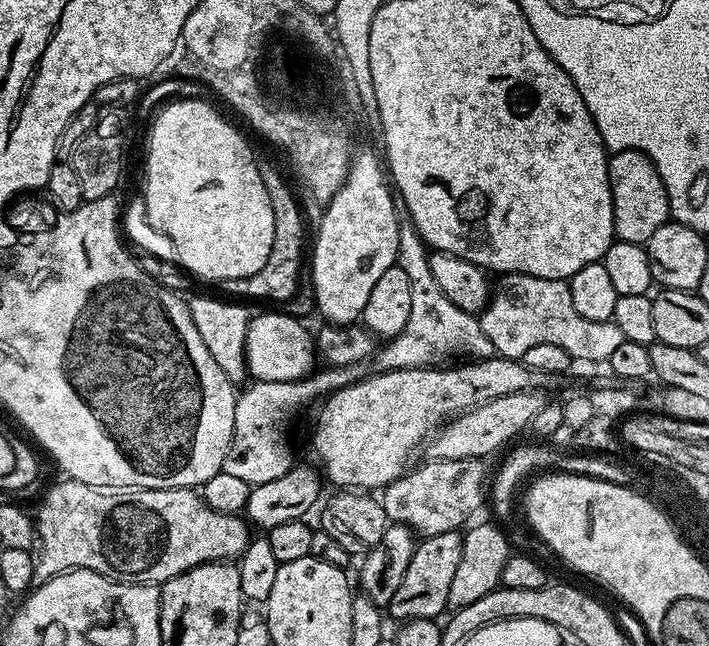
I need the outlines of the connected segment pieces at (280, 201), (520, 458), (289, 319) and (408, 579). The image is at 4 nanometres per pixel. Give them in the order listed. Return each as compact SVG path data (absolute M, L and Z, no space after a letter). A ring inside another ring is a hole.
M260 164L262 186L266 186L266 194L270 194L270 206L274 210L274 246L270 246L270 258L266 258L266 266L258 270L258 274L247 276L241 280L225 280L222 288L233 292L233 297L257 296L260 300L277 300L283 302L296 293L300 284L302 265L306 260L306 244L304 248L304 220L300 217L300 208L292 197L286 181L280 177L280 172L272 164Z
M532 442L534 444L520 444L509 447L503 453L504 461L500 464L500 469L496 472L496 477L490 480L490 504L492 500L492 512L497 521L512 520L518 516L518 505L522 500L522 493L526 485L537 474L551 472L556 469L565 472L573 472L575 476L589 476L597 480L599 477L618 478L616 468L611 459L597 458L592 454L576 454L580 456L559 456L552 448L547 448L544 442ZM509 451L509 452L508 452ZM508 452L508 453L507 453Z
M283 310L264 312L249 319L244 357L248 363L248 376L253 381L286 382L312 375L318 364L318 353L313 333L308 333L300 324L303 323L297 317L288 316Z
M459 531L446 532L425 536L417 543L410 564L406 566L406 574L402 574L402 586L394 593L394 598L386 606L386 612L396 619L396 622L405 620L436 620L440 611L448 608L450 598L450 582L454 582L454 570L458 570L458 558L462 558L463 535Z

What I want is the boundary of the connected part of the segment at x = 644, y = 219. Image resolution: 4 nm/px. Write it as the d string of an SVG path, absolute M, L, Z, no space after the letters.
M638 150L613 152L608 157L608 177L614 206L615 239L647 245L650 234L670 220L666 186L654 162Z

